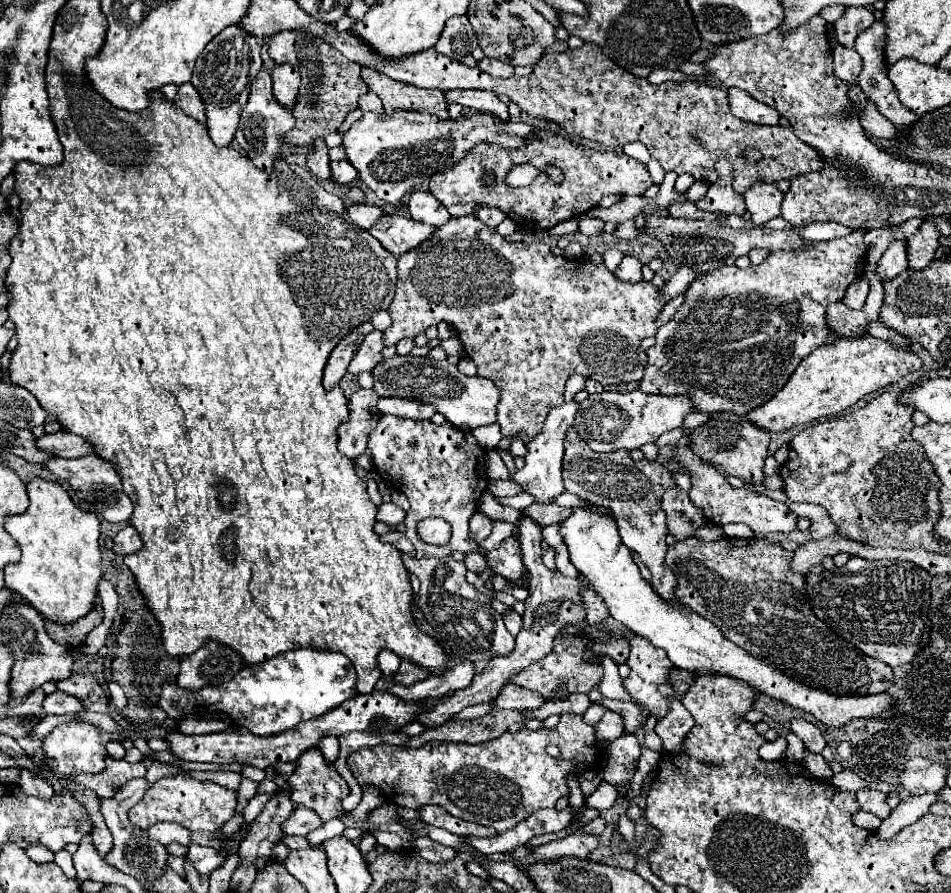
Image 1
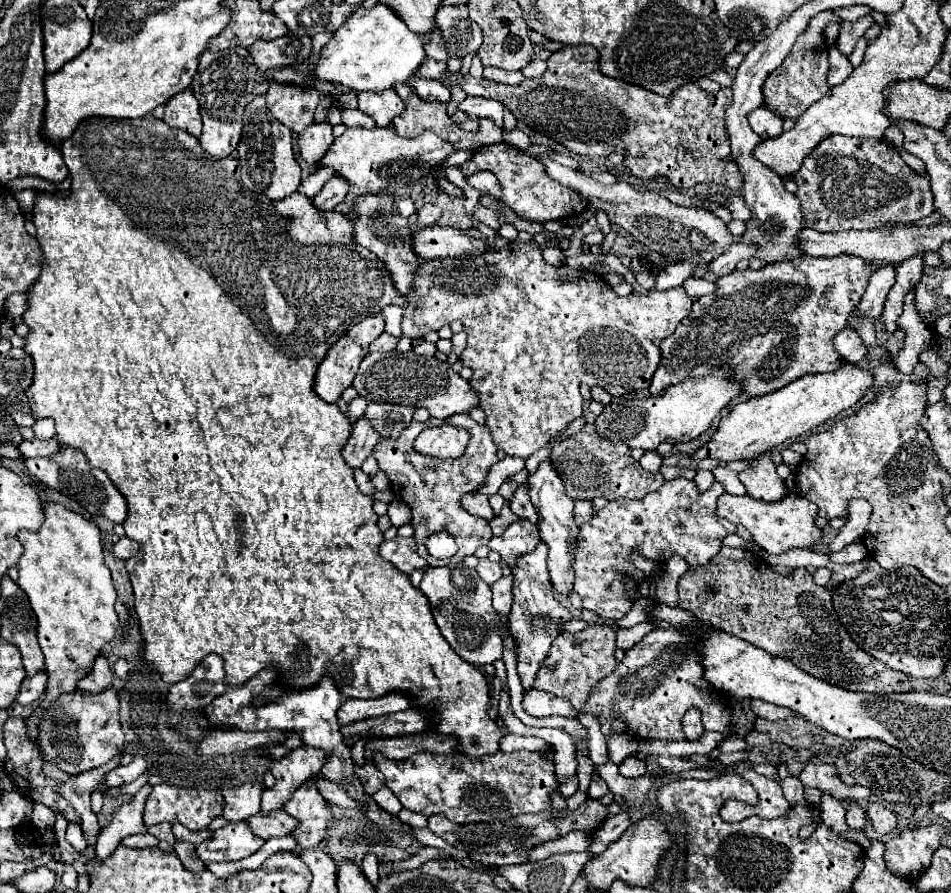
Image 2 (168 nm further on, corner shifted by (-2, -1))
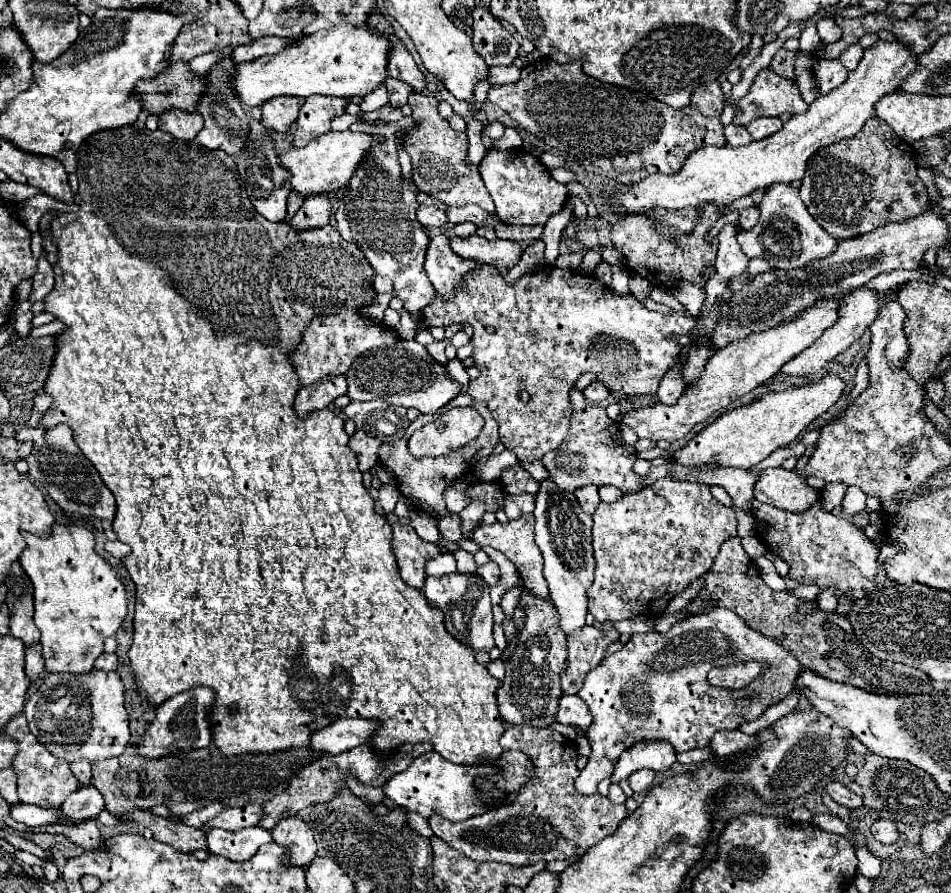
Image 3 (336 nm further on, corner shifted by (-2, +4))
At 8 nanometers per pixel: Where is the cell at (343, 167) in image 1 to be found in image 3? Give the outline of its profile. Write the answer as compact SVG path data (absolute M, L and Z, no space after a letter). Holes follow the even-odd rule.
M313 194L305 198L299 212L291 218L291 224L301 230L321 228L329 224L329 218L331 218L331 202L327 194Z

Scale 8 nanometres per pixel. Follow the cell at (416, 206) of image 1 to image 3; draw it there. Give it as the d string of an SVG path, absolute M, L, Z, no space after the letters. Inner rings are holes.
M421 204L417 210L417 220L427 228L427 226L443 226L447 222L447 216L443 210L435 206L425 206Z

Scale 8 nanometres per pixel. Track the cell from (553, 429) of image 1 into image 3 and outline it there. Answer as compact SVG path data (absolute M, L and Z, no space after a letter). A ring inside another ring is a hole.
M543 480L535 496L535 542L543 552L543 574L549 582L549 596L561 616L561 630L573 632L585 626L587 588L593 582L593 548L591 548L591 516L585 514L575 496L561 496L553 480Z

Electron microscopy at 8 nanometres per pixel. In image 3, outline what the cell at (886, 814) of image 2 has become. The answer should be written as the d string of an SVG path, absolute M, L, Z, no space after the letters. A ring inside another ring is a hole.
M875 820L871 826L871 834L883 844L893 844L899 838L899 830L891 820Z

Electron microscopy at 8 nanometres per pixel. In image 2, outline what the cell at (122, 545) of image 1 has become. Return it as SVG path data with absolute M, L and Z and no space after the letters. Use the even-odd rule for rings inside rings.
M123 537L123 539L119 539L117 543L115 543L115 547L113 547L113 553L115 553L115 557L117 559L129 559L129 557L133 557L133 555L137 555L137 551L139 551L139 545L133 541L133 539L129 539L129 537Z

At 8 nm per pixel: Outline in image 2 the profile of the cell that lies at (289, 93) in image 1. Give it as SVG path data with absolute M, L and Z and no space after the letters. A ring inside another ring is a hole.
M279 83L269 85L267 107L273 117L289 127L293 133L301 133L313 123L313 113L319 103L317 91L301 91L299 87L285 87Z

